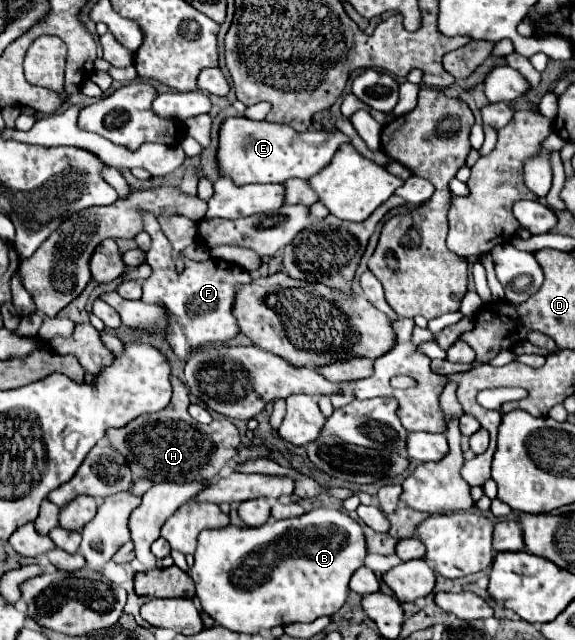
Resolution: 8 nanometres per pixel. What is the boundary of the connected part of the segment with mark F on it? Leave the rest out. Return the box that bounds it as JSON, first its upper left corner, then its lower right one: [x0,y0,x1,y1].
[143,213,251,359]

